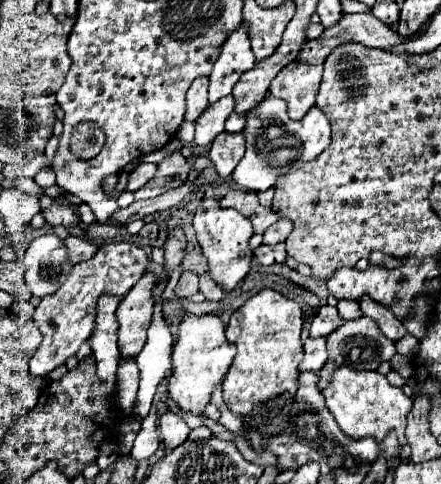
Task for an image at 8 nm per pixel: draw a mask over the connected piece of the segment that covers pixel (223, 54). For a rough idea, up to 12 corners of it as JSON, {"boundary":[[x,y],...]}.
{"boundary":[[248,26],[228,34],[209,76],[208,104],[228,96],[256,58]]}

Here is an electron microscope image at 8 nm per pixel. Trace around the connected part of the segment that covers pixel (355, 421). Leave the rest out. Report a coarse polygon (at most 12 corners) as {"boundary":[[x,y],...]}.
{"boundary":[[342,364],[322,390],[340,430],[356,440],[404,438],[412,398],[380,372]]}

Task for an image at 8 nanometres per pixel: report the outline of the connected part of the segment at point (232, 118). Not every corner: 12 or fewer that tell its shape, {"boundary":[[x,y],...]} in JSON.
{"boundary":[[246,114],[228,116],[226,130],[242,132],[246,124]]}

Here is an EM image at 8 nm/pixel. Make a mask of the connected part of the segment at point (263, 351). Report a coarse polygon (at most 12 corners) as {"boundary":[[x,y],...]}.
{"boundary":[[270,288],[226,338],[222,380],[236,416],[296,392],[302,310]]}

